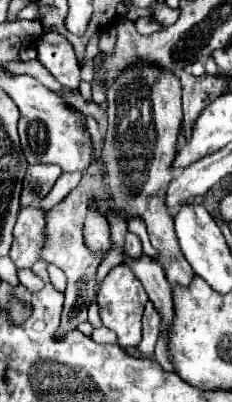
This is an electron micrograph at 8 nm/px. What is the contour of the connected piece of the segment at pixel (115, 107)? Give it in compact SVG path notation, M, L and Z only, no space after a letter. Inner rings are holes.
M137 64L131 70L125 70L107 90L107 116L109 126L101 158L93 162L79 186L61 204L47 212L47 246L43 248L43 258L59 266L67 276L61 326L57 330L57 336L61 338L65 332L77 330L77 326L87 320L87 308L95 298L97 268L105 258L103 252L91 252L83 238L83 222L91 204L95 204L103 216L107 216L109 210L117 210L125 220L135 216L145 222L149 240L159 250L159 262L165 268L171 286L189 286L195 278L195 272L179 250L173 218L163 202L167 186L173 180L171 170L183 120L179 78L175 74L163 74L163 70L147 64Z

